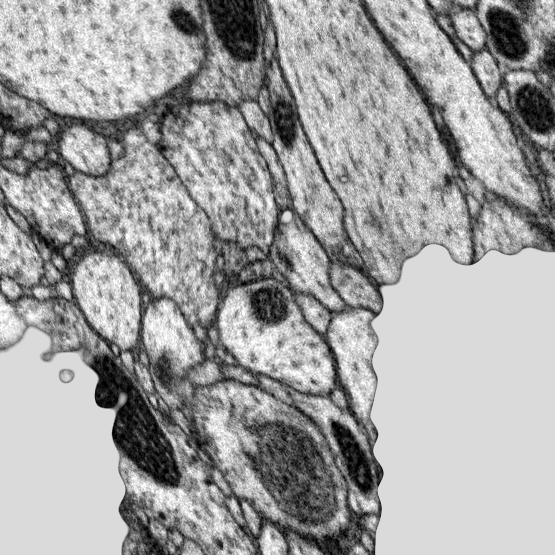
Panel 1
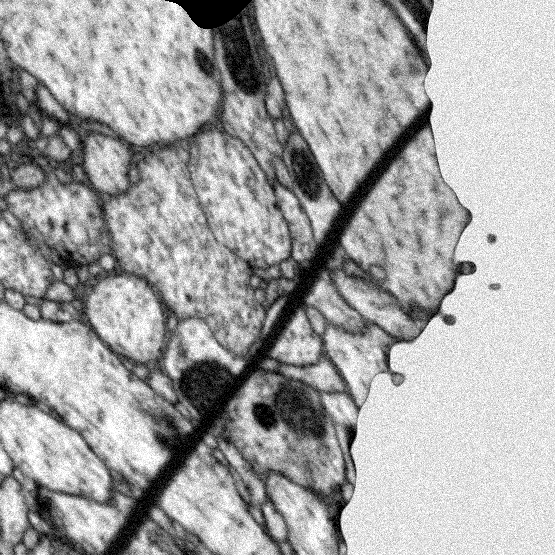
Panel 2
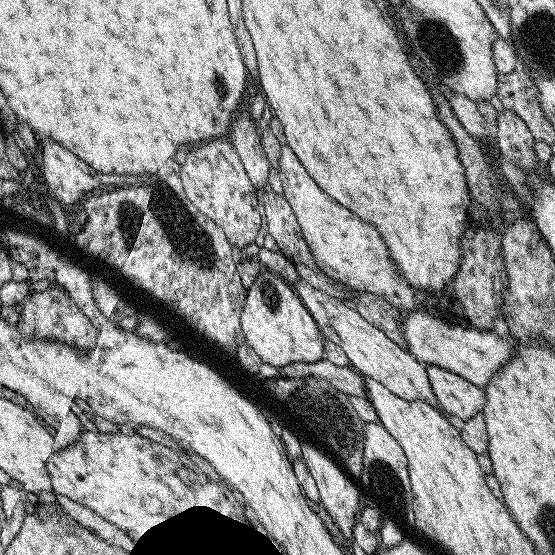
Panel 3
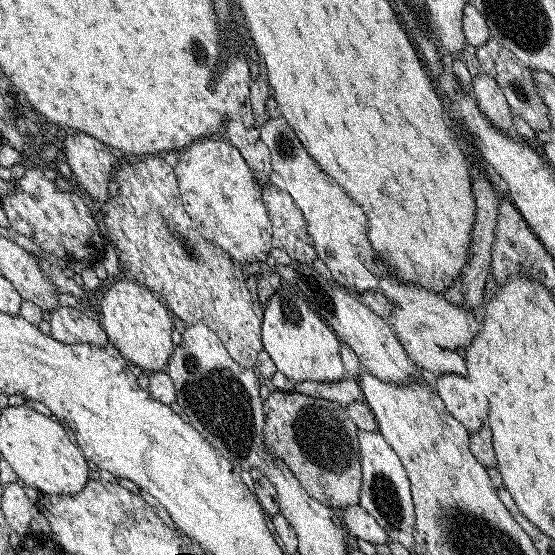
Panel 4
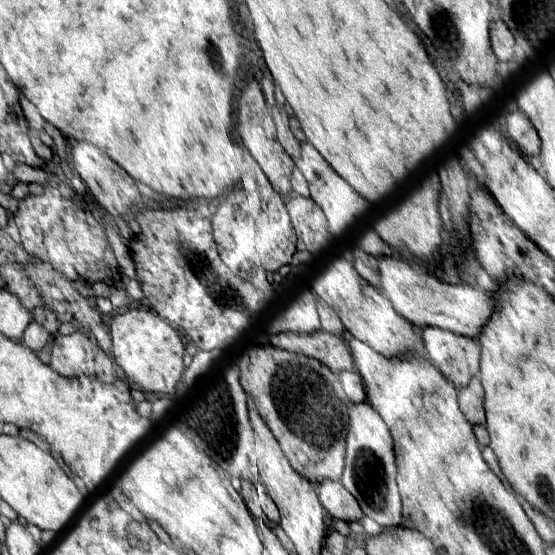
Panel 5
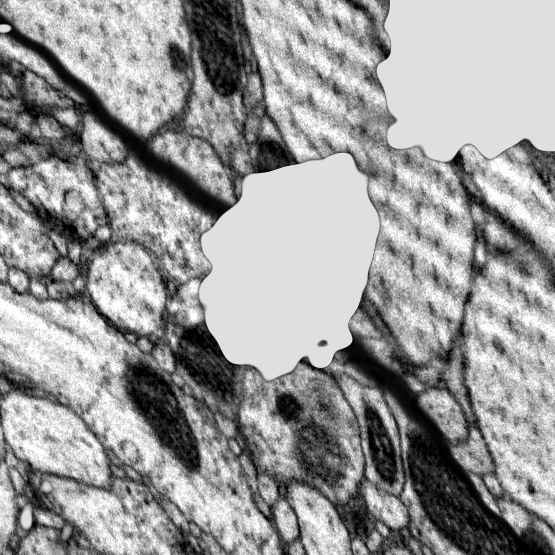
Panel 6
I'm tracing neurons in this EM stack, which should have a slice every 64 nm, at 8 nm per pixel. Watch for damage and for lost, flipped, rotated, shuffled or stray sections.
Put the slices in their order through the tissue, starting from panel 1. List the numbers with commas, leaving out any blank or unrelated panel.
1, 6, 2, 4, 5, 3

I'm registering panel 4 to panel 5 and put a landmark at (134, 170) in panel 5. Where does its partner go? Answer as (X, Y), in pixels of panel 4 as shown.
(114, 141)

